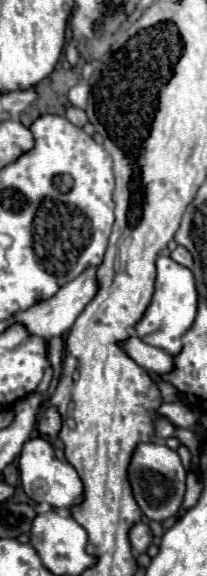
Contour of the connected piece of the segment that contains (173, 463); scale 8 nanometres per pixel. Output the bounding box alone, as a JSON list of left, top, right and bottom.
[128,443,186,521]

